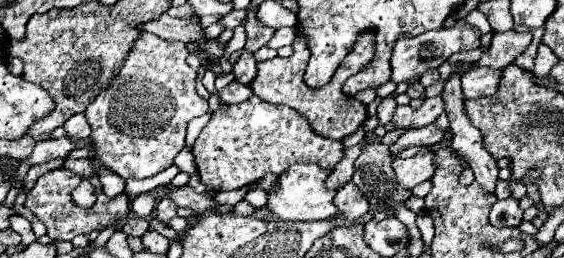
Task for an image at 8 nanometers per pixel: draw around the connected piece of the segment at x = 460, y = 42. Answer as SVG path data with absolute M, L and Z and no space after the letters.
M457 21L449 29L427 31L417 37L401 37L395 43L395 51L391 57L391 67L393 67L391 81L415 83L415 75L423 75L427 69L439 69L439 65L443 65L457 51L469 51L477 47L481 47L481 33L475 27L469 27L465 21Z

